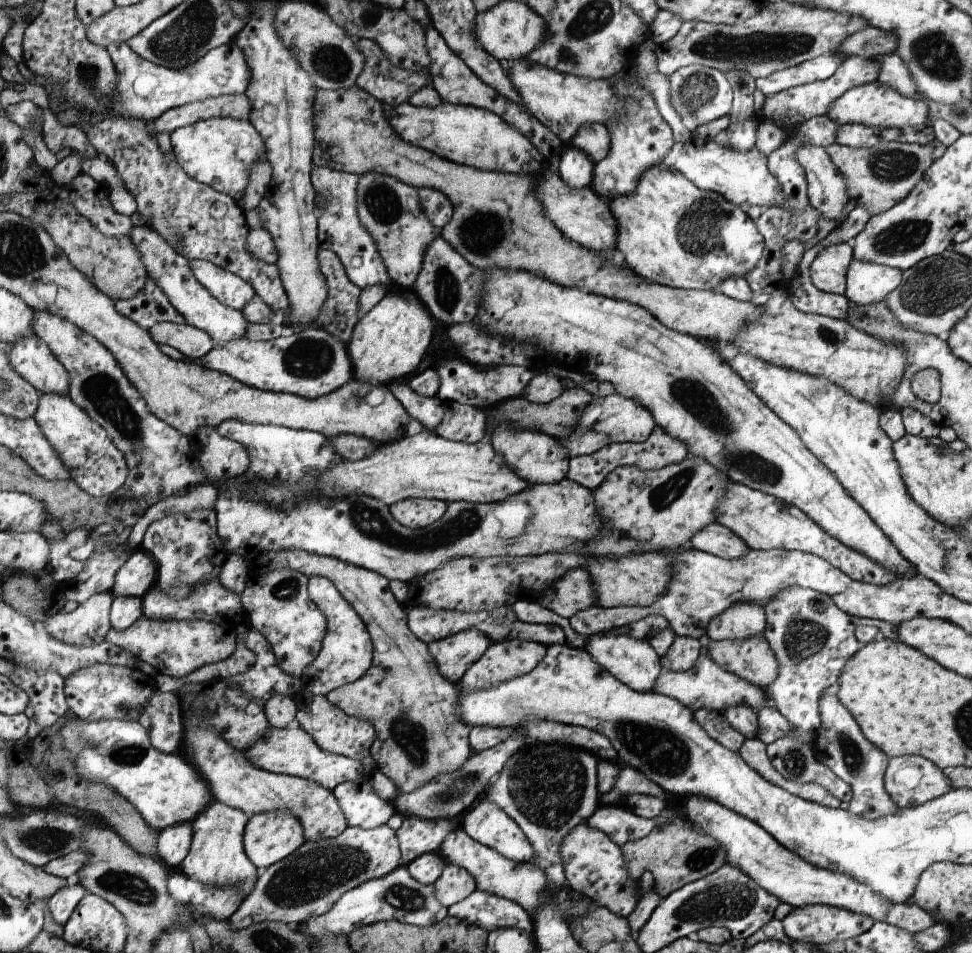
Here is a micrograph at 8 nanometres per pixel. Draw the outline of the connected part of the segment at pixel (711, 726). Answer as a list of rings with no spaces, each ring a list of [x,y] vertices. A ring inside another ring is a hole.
[[[697,709],[692,712],[692,715],[693,720],[703,728],[709,738],[733,753],[738,752],[745,738],[740,732],[729,726],[721,711]]]

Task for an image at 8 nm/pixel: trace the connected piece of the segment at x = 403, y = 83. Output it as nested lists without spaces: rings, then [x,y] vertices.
[[[355,39],[355,44],[364,56],[365,62],[363,72],[355,84],[360,89],[368,91],[382,104],[394,107],[396,104],[404,103],[413,91],[423,85],[429,85],[427,72],[412,73],[392,65],[372,40]]]

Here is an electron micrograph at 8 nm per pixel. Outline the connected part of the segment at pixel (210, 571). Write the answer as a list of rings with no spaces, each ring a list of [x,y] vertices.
[[[195,509],[154,520],[147,525],[139,549],[146,551],[156,567],[154,588],[163,591],[171,600],[186,599],[196,584],[217,577],[219,566],[227,552],[221,546],[216,530],[216,511]]]

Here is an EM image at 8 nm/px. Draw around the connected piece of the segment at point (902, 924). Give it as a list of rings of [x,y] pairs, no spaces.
[[[905,902],[889,905],[888,911],[881,921],[913,935],[920,930],[929,928],[933,924],[933,917],[917,905]]]

